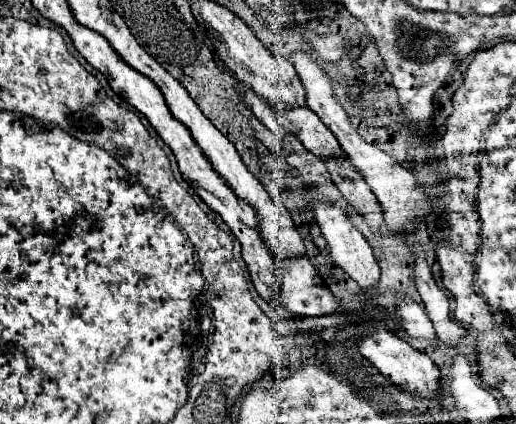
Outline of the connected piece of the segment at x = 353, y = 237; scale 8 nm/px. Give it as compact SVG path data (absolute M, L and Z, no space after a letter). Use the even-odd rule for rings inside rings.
M315 201L311 203L313 207L313 215L315 215L315 221L323 233L323 237L327 239L329 243L329 249L331 249L331 257L335 261L335 265L339 265L351 279L355 279L363 291L371 291L379 285L379 265L373 257L373 251L369 247L369 243L365 241L365 237L349 223L349 217L347 213L341 209L341 207L335 207L331 203L323 203L323 201Z

